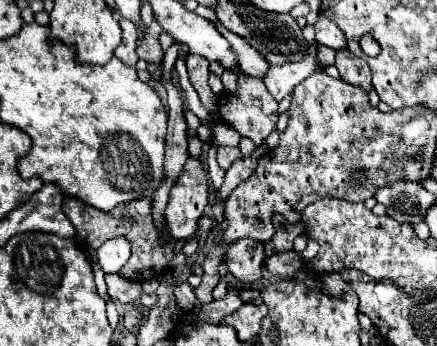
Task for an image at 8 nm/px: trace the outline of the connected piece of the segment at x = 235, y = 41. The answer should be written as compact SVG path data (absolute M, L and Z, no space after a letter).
M216 24L216 28L232 44L232 48L236 48L236 52L240 52L240 68L242 68L242 72L248 74L248 76L262 78L264 72L266 72L266 68L268 68L264 56L260 56L260 52L256 52L248 44L248 40L240 38L240 36L234 36L234 32L228 32L228 28L224 28L222 24Z

